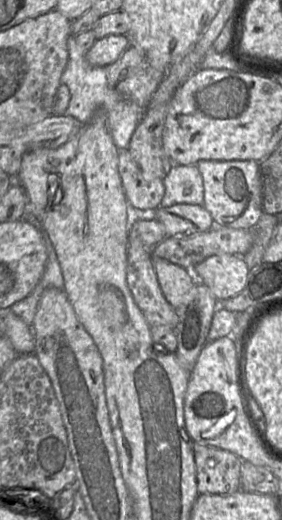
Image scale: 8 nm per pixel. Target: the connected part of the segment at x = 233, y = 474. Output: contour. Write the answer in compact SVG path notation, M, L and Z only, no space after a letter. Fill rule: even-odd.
M194 442L199 494L231 495L240 490L242 460L232 452Z

